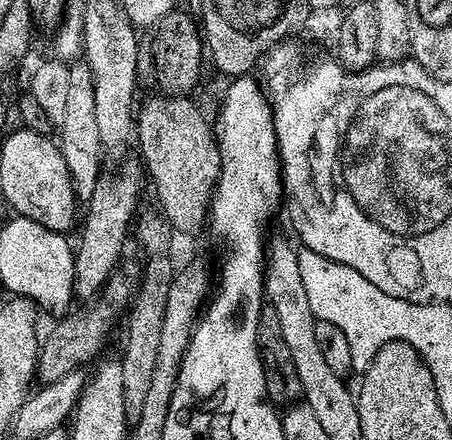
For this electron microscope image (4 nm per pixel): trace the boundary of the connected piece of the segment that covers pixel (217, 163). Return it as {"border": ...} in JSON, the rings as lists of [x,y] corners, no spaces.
{"border":[[[155,96],[139,103],[134,118],[134,138],[140,141],[142,165],[150,179],[150,186],[156,189],[156,198],[160,201],[159,213],[172,225],[173,231],[180,234],[196,234],[205,229],[210,218],[210,203],[216,192],[216,183],[222,173],[222,146],[212,135],[212,126],[204,119],[204,114],[191,102],[188,96]]]}

